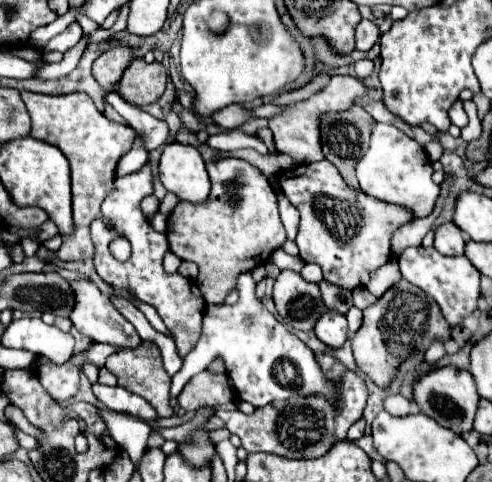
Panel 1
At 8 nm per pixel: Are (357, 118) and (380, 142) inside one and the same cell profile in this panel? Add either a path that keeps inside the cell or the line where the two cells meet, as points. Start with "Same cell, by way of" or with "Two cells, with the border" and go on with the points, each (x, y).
Two cells, with the border (359, 187), (358, 180), (356, 179), (356, 165), (360, 157), (368, 150), (371, 132), (376, 123)

